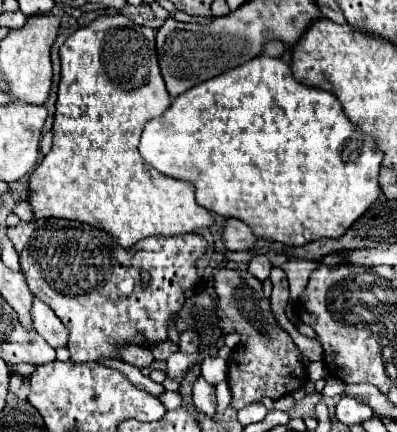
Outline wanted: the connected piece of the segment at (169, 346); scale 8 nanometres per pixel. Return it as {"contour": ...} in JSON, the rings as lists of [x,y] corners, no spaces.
{"contour":[[[164,341],[164,343],[156,343],[156,345],[152,345],[150,351],[152,351],[154,359],[166,361],[168,355],[172,355],[172,353],[176,353],[176,351],[180,351],[180,349],[178,349],[178,345],[172,343],[172,341]]]}

